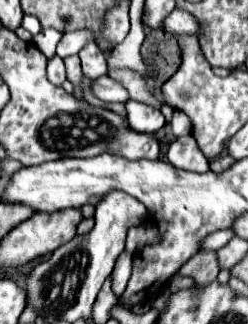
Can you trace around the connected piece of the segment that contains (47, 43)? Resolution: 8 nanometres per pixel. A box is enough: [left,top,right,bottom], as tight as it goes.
[32,29,62,58]

